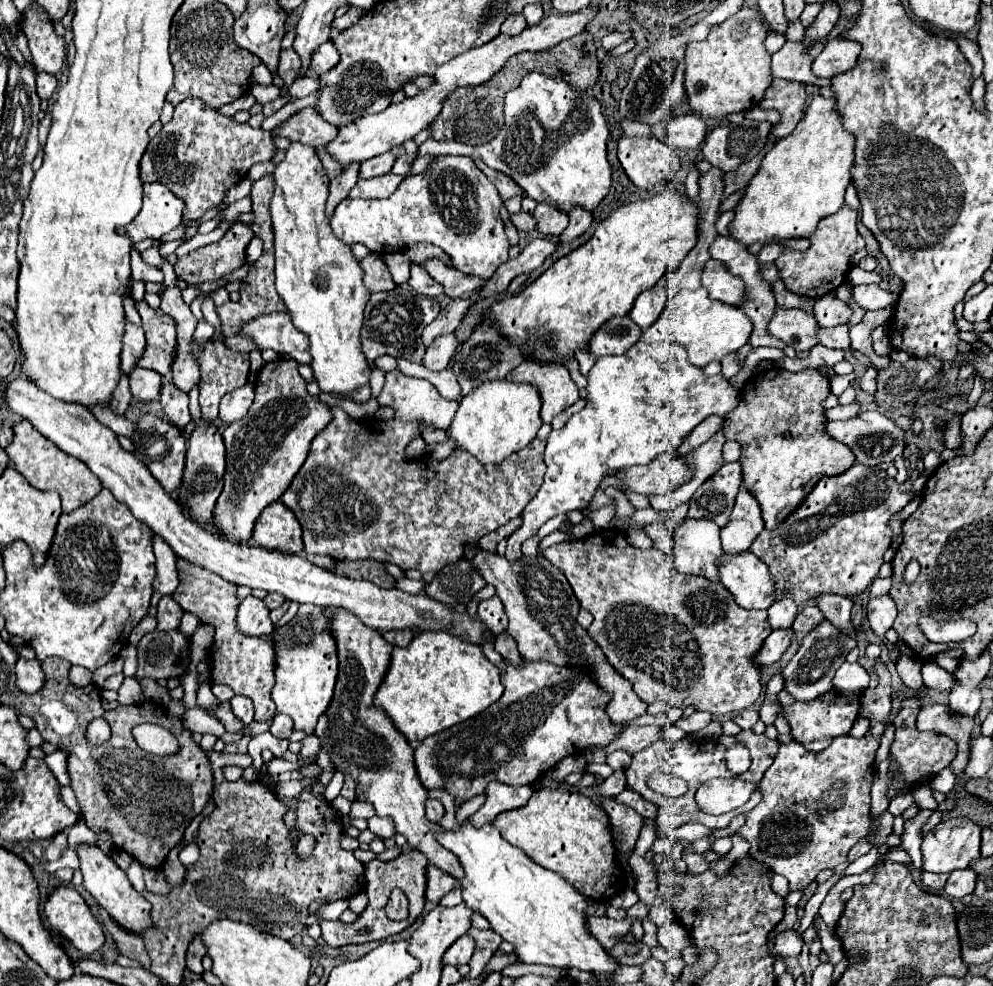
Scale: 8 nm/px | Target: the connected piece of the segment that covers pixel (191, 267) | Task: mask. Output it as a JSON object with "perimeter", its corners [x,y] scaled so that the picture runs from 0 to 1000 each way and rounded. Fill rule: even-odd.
{"perimeter":[[[237,225],[231,229],[231,233],[225,237],[225,241],[221,245],[215,245],[210,249],[198,252],[194,256],[190,256],[188,260],[180,262],[176,272],[176,278],[180,284],[188,286],[188,288],[200,288],[200,286],[212,286],[212,284],[223,284],[227,278],[239,274],[245,270],[247,266],[247,252],[251,247],[251,243],[255,241],[255,235],[251,229]]]}

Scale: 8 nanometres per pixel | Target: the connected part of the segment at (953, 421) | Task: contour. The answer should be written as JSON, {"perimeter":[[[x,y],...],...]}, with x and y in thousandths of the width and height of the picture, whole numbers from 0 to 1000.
{"perimeter":[[[968,420],[960,422],[954,426],[954,434],[952,434],[952,452],[954,454],[968,454],[970,448],[970,440],[968,440]]]}

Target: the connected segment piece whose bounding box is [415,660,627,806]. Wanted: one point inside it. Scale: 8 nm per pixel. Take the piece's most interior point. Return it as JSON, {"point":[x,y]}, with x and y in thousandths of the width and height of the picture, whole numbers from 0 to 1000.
{"point":[550,723]}

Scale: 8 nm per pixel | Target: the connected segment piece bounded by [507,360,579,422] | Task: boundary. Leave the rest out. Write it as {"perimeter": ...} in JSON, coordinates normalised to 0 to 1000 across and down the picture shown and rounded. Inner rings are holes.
{"perimeter":[[[529,365],[511,379],[513,387],[535,387],[545,396],[545,426],[555,428],[569,414],[583,406],[583,396],[567,369],[545,369]]]}

